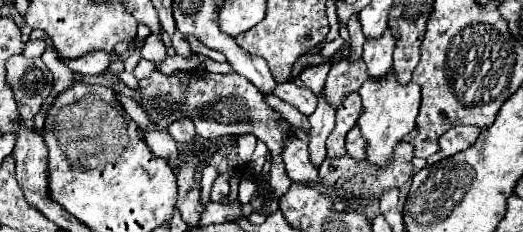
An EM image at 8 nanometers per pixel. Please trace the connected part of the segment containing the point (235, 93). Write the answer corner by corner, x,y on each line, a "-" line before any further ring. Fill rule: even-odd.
155,69
147,79
139,81
139,89
137,89
137,93
141,95
139,105
149,115
151,123
155,123
155,127
159,131
163,131
175,119
183,119
183,115
187,115
195,123
197,135
203,139
253,133
257,139
261,139
273,151
273,165
269,169
271,189
275,191
277,197
281,197
285,191
289,191
291,179
283,167
281,149
283,149
283,139
287,139
289,135
295,135
295,131
291,131
291,127
283,121
281,113
277,113
271,105
267,105
265,95
249,79
243,79
243,75
239,75
239,73
197,75
193,71
189,75
191,75
191,79
189,79
187,87
183,87
183,83
179,83
179,77
175,73
165,75
159,69

